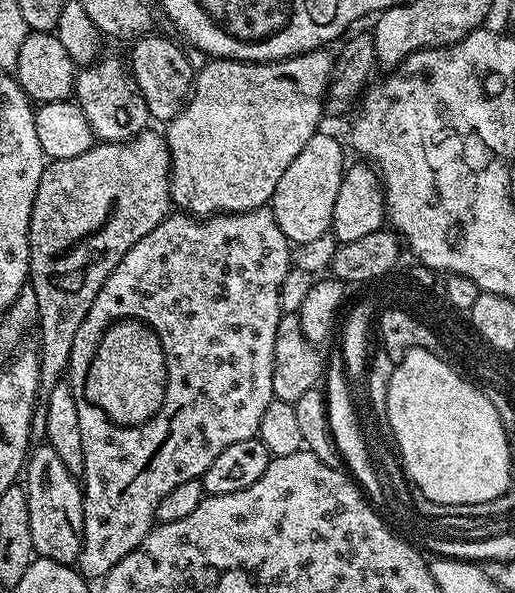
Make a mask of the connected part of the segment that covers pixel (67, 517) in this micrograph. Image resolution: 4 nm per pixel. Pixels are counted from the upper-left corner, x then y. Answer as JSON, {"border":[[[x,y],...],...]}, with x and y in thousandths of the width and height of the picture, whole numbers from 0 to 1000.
{"border":[[[74,750],[56,762],[47,820],[54,831],[54,872],[60,874],[68,938],[111,949],[150,951],[163,906],[161,823],[105,754]]]}

